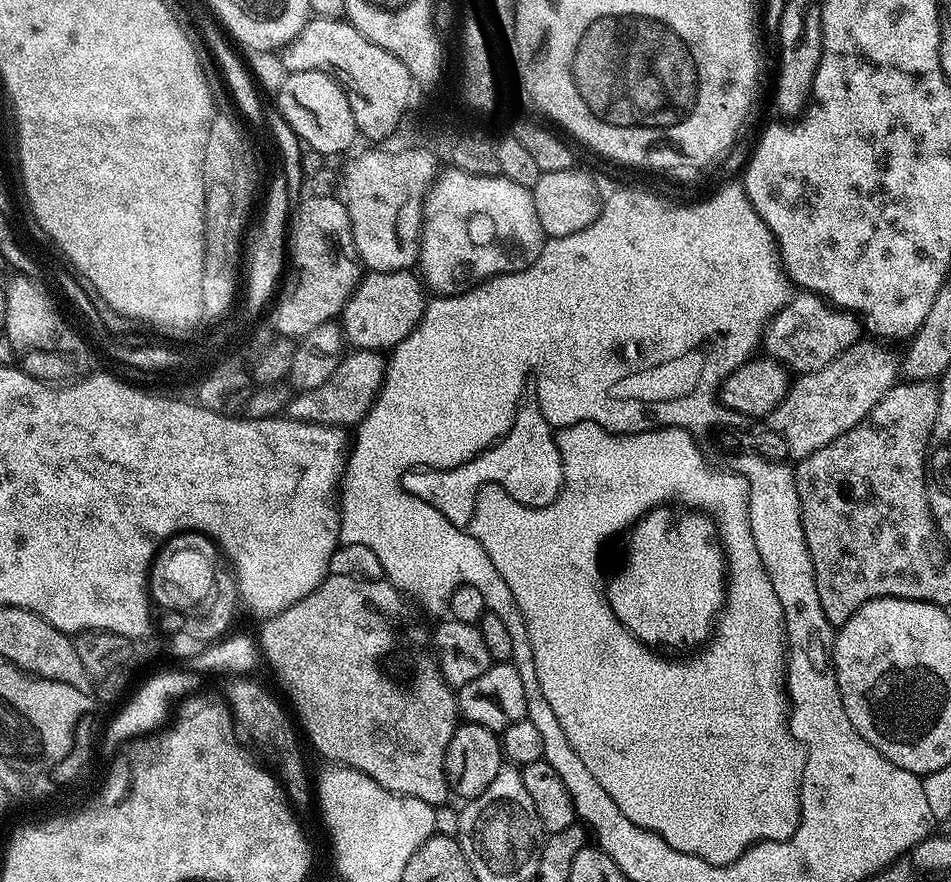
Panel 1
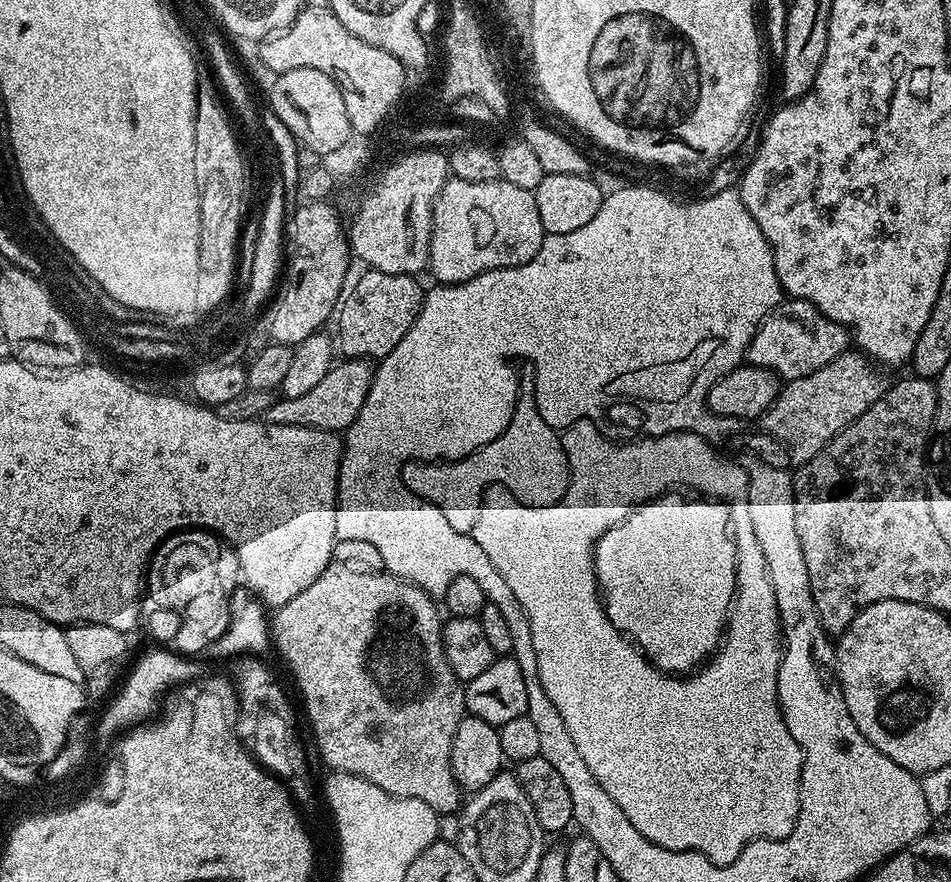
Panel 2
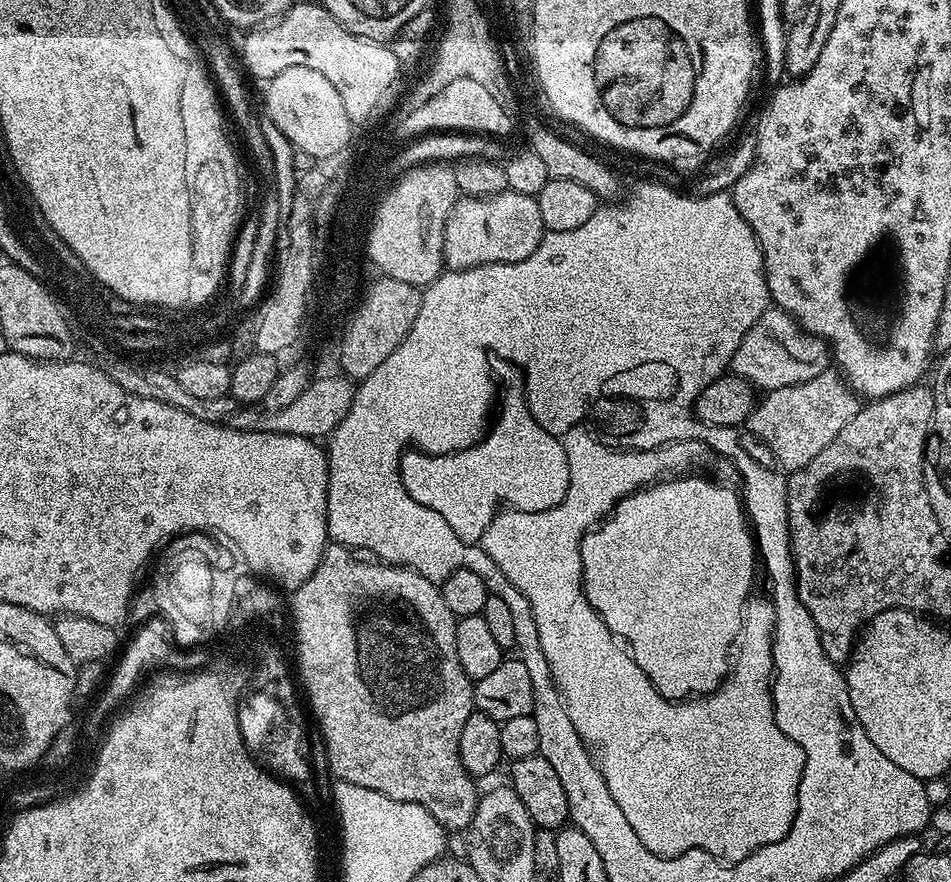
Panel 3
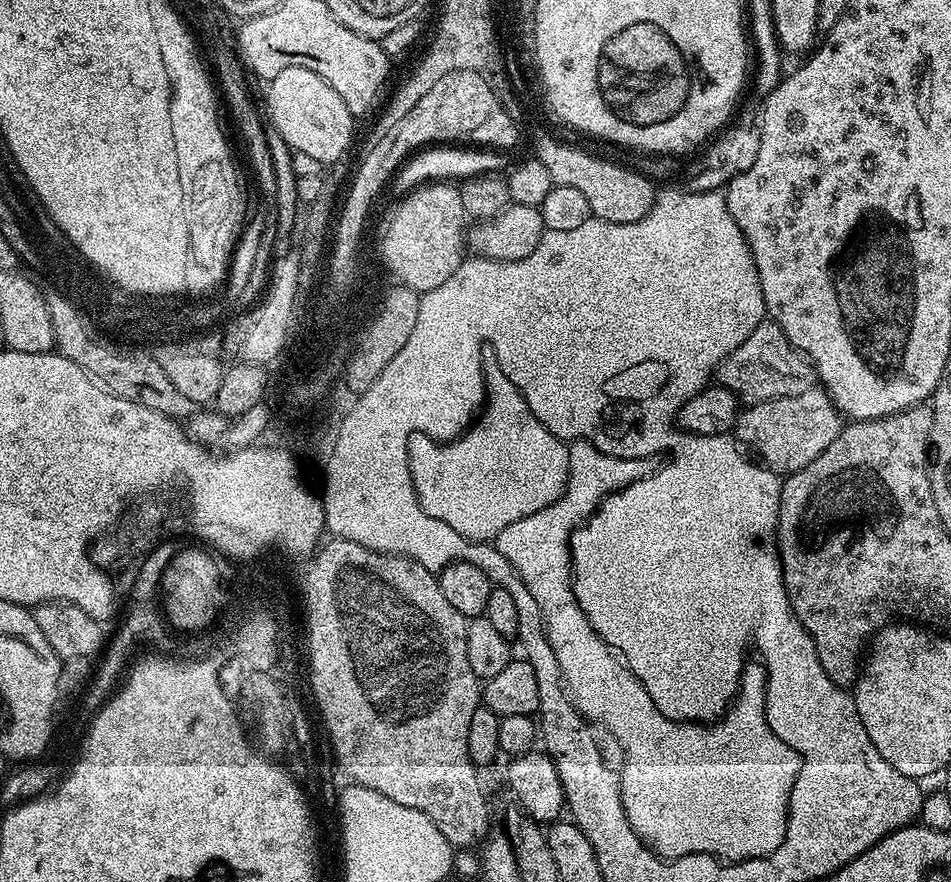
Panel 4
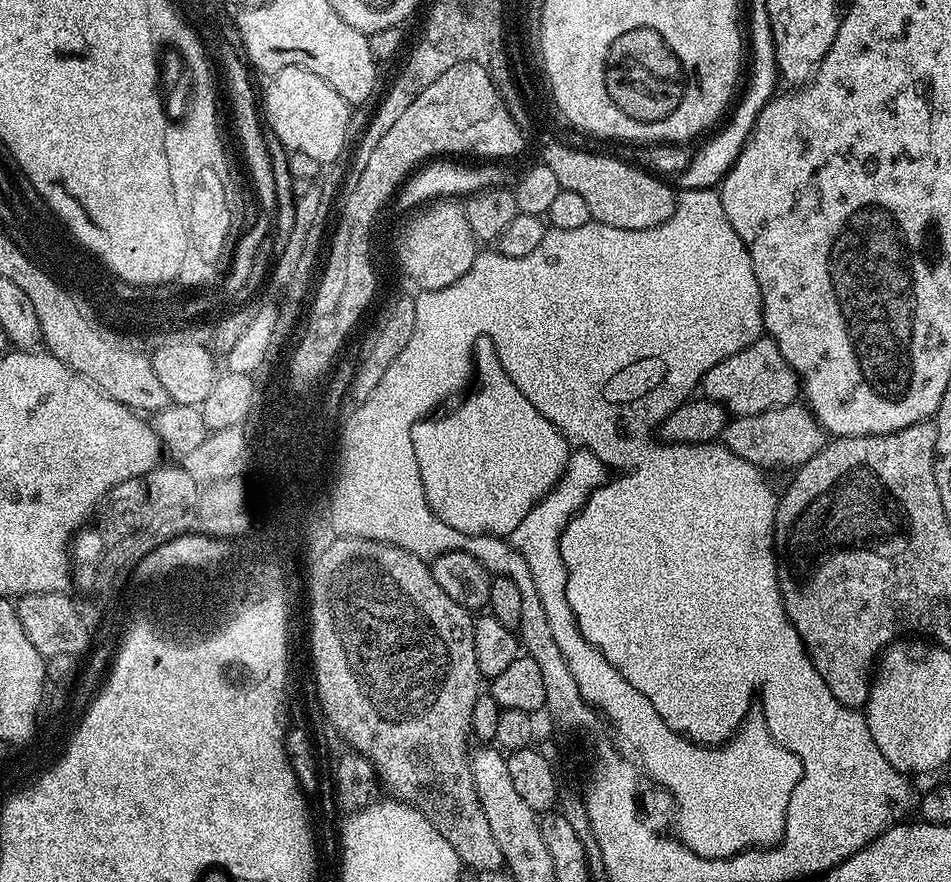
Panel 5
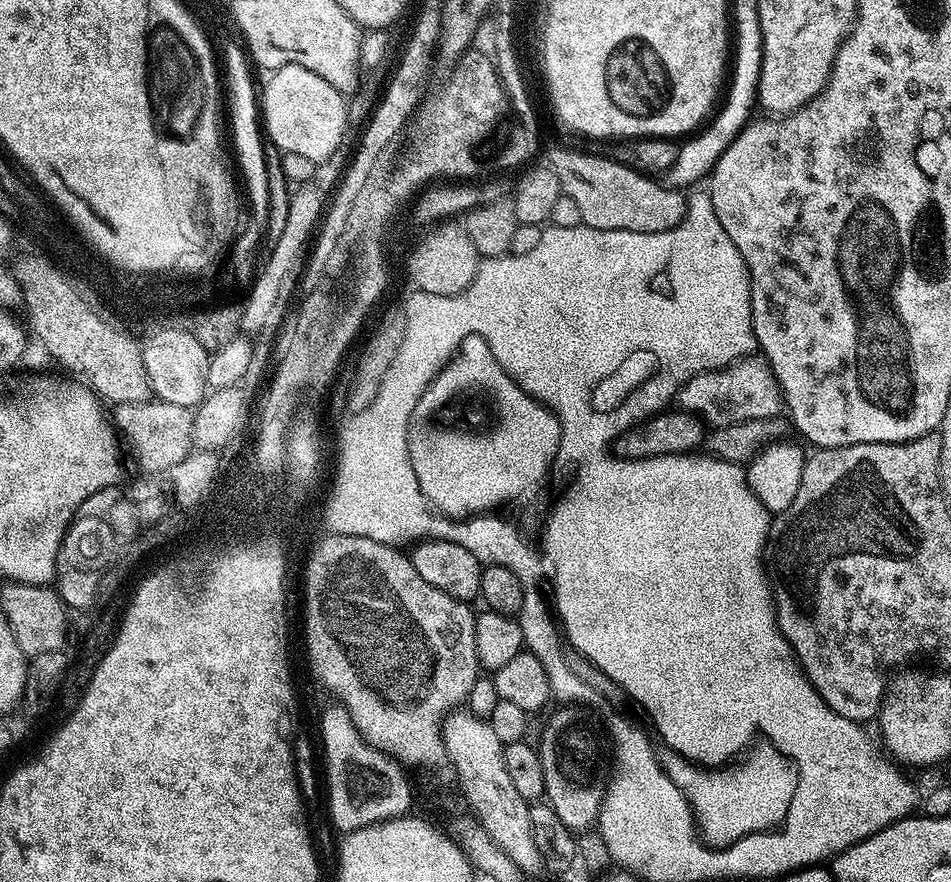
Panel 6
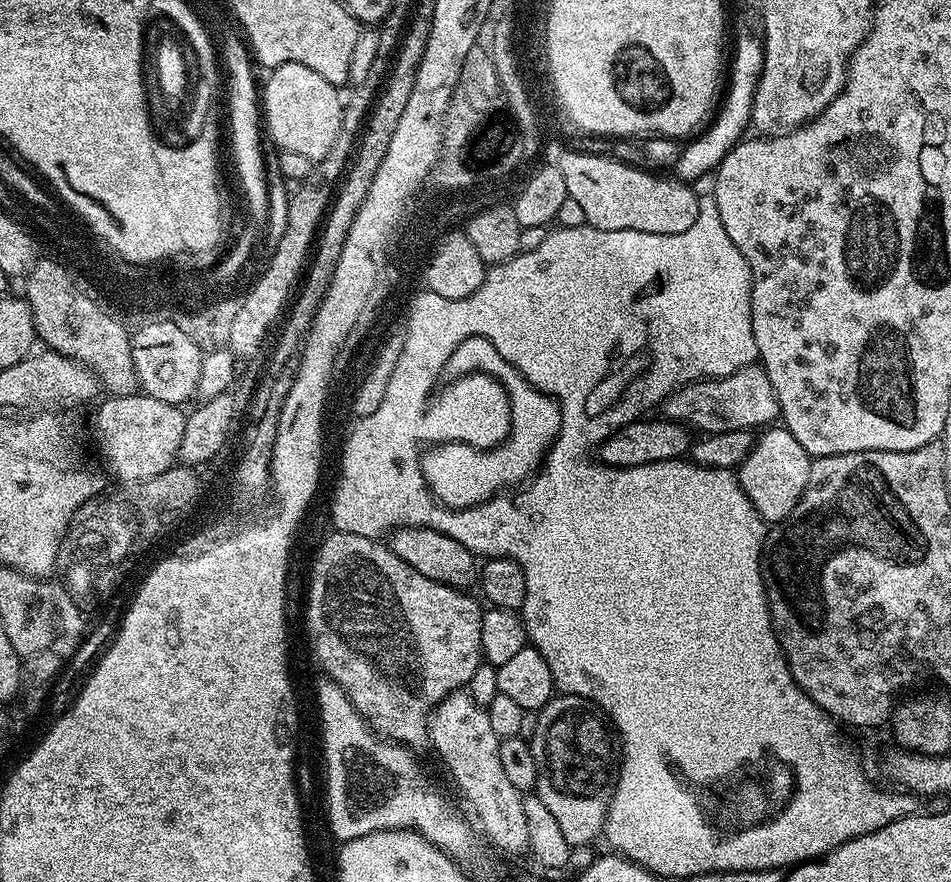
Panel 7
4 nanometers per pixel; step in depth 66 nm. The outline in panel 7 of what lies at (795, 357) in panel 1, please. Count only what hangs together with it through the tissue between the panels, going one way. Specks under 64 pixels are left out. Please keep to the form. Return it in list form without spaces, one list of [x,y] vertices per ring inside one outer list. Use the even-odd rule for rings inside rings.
[[[759,363],[747,364],[729,376],[705,378],[683,384],[664,398],[662,411],[667,419],[687,424],[693,429],[701,428],[699,431],[704,434],[743,428],[760,430],[771,425],[780,415],[774,386],[770,386],[770,378]]]

